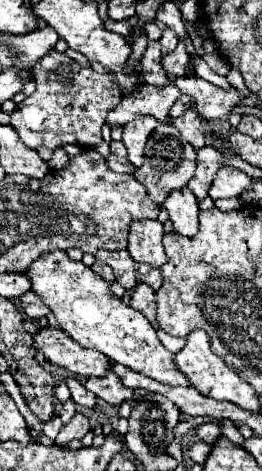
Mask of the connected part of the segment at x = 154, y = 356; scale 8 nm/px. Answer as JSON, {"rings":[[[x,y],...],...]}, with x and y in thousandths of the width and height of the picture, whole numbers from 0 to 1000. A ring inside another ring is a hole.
{"rings":[[[210,531],[141,548],[141,556],[118,556],[95,586],[118,594],[118,616],[210,667],[233,701],[248,701],[286,726],[324,739],[370,739],[447,773],[538,790],[599,811],[721,820],[706,794],[660,777],[660,752],[607,726],[592,696],[561,675],[531,658],[469,645],[462,633],[431,628],[416,599],[370,586],[317,556],[271,552],[240,531]]]}

